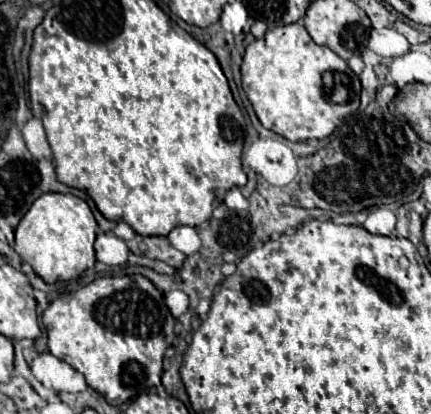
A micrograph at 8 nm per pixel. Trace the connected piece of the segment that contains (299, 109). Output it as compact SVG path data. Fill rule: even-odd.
M298 23L274 27L246 47L242 87L260 123L288 141L324 139L360 105L356 73L334 51L316 45Z

